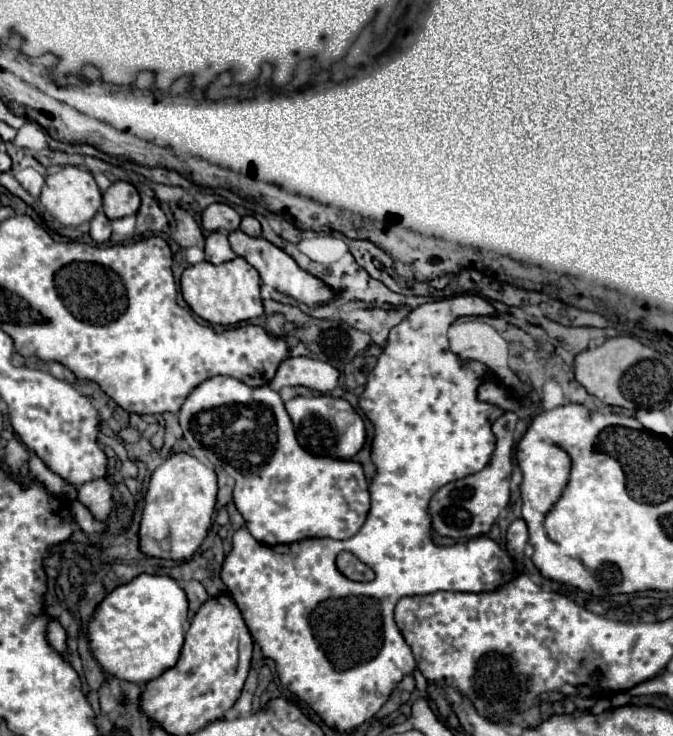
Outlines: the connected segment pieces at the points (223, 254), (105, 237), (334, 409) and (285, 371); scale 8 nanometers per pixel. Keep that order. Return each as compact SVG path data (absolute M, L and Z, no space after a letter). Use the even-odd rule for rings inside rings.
M215 231L207 237L207 241L205 241L205 259L209 263L225 263L225 261L231 261L235 257L237 255L233 253L233 249L229 245L227 233Z
M99 211L90 221L90 237L95 243L107 243L111 237L111 221L105 217L103 211Z
M319 395L319 397L295 397L291 401L285 403L285 409L295 425L295 435L297 441L303 449L307 449L307 453L317 455L317 457L333 457L333 459L353 459L365 445L365 423L361 419L361 415L351 407L351 403L343 401L343 399L335 399L329 395ZM339 411L351 411L351 427L341 429L335 421Z
M289 357L279 365L269 387L279 391L285 385L305 385L313 391L327 393L337 385L337 379L339 371L333 365L309 357Z

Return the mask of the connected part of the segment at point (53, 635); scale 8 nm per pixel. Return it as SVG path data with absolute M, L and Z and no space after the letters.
M49 619L45 633L47 633L49 645L51 645L55 651L59 651L59 653L65 653L65 651L67 651L67 645L65 645L67 635L65 635L65 629L61 627L61 623L59 623L57 619Z

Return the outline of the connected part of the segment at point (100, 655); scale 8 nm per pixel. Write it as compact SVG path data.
M143 573L101 601L89 623L89 649L103 671L133 683L151 681L177 663L187 611L187 595L173 577Z

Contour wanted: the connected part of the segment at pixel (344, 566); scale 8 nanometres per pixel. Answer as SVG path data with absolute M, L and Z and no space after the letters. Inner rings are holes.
M349 551L337 555L337 567L345 577L353 581L373 581L373 571L369 567L363 567L363 563Z

